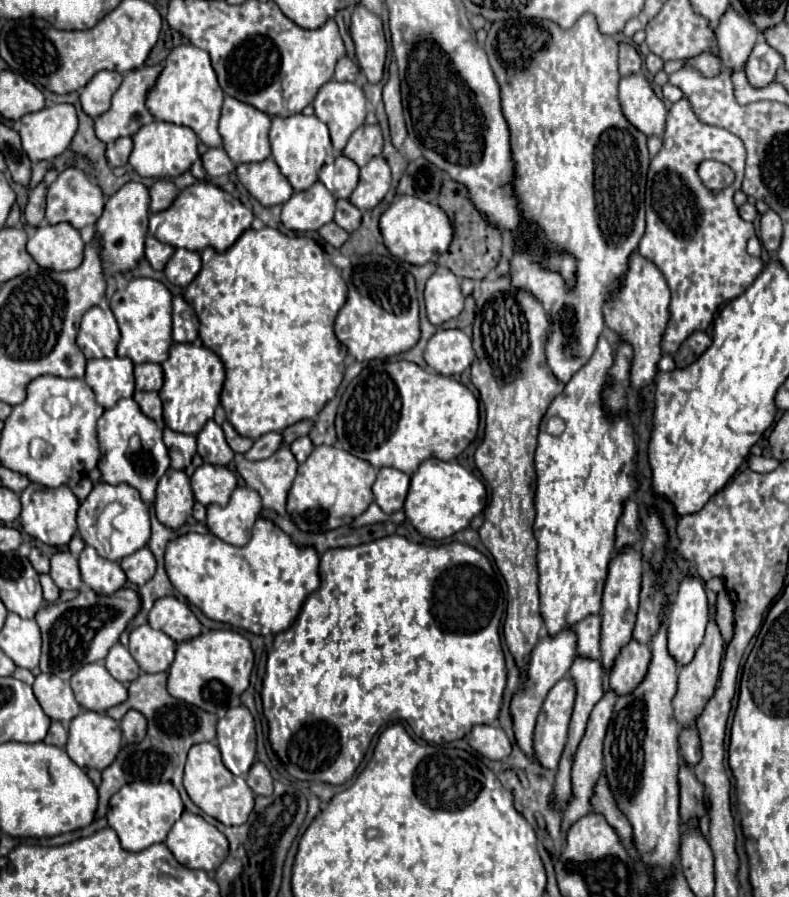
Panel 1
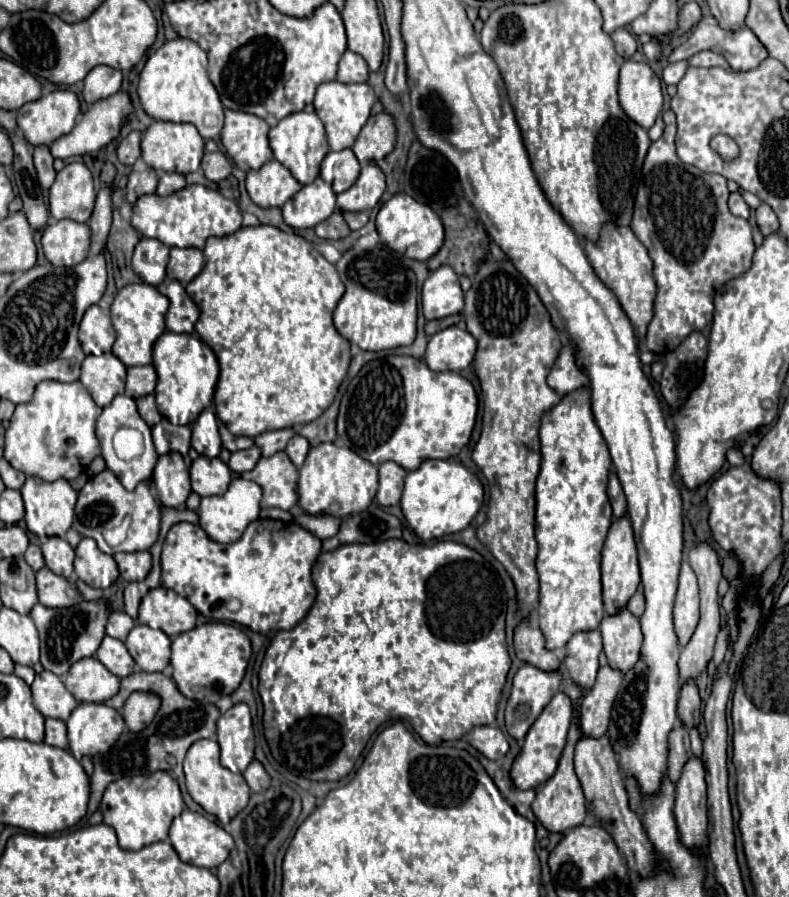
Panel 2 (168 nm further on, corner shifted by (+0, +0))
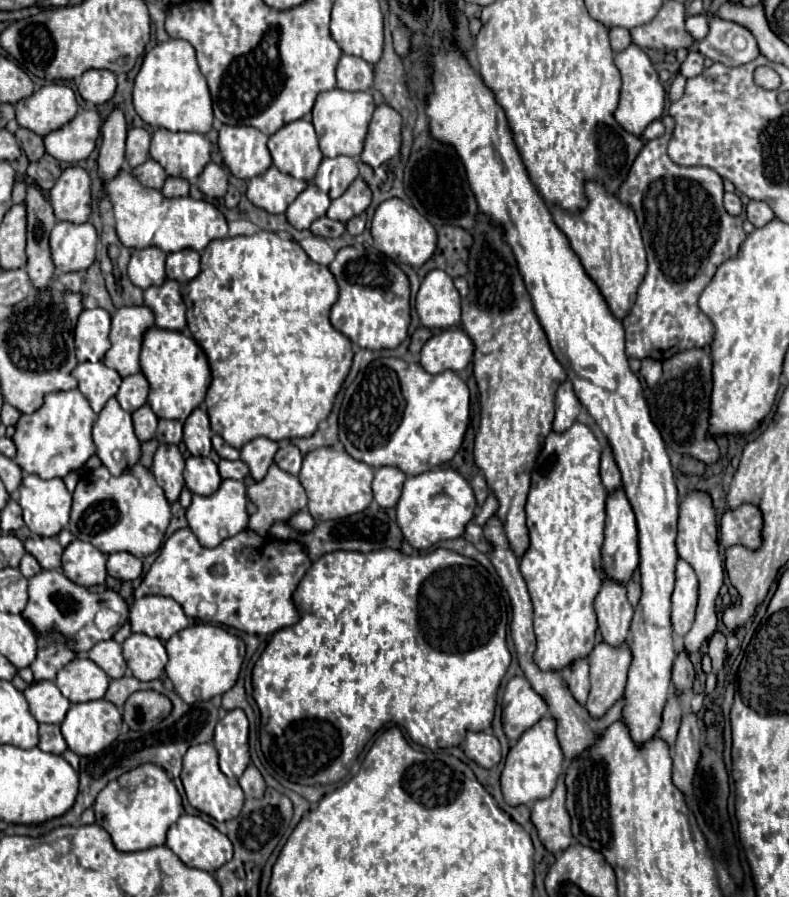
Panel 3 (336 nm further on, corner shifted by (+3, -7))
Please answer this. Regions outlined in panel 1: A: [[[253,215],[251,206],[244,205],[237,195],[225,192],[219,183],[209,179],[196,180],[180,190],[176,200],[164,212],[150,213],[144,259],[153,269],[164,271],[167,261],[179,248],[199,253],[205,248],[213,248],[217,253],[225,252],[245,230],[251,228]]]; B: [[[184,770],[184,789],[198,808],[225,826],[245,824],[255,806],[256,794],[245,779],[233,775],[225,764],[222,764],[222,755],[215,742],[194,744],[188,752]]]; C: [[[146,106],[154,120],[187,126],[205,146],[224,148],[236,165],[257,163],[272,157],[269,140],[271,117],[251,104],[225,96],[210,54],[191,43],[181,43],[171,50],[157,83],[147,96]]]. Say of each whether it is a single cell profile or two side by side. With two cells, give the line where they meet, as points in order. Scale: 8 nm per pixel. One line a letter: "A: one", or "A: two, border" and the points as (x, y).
A: two, border (149, 234), (163, 242), (176, 248)
B: one
C: two, border (225, 96), (221, 104), (217, 124), (222, 146)

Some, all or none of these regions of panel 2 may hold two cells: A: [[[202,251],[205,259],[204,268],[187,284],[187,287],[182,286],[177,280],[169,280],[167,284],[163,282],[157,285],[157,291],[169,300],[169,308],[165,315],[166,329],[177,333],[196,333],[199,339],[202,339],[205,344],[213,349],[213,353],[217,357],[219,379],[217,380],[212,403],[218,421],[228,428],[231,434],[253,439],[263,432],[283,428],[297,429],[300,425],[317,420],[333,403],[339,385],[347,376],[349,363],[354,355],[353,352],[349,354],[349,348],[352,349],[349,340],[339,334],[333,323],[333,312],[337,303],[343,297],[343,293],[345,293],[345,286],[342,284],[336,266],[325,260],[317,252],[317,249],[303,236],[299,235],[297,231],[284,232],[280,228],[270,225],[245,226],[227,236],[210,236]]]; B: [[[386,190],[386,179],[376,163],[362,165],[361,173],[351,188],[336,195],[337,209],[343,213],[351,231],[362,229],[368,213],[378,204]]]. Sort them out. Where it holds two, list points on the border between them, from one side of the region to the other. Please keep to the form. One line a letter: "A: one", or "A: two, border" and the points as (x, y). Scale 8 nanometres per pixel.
A: two, border (186, 287), (185, 290), (188, 297), (199, 310), (198, 317), (194, 323), (194, 332)
B: two, border (341, 212), (358, 210), (366, 210), (368, 212)

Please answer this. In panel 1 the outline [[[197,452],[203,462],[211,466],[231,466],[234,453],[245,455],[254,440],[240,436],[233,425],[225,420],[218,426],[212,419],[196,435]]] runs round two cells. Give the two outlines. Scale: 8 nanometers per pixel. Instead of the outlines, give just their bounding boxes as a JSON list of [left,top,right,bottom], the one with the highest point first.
[[196,419,234,466],[220,420,254,455]]

